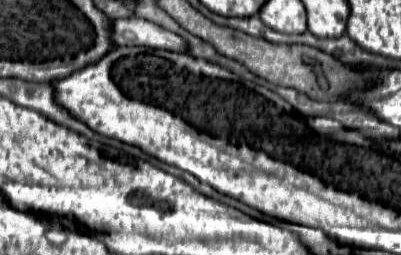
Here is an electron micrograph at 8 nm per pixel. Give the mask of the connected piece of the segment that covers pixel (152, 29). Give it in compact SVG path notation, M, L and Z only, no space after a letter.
M144 18L112 20L112 40L116 46L148 46L156 50L188 52L188 42Z

